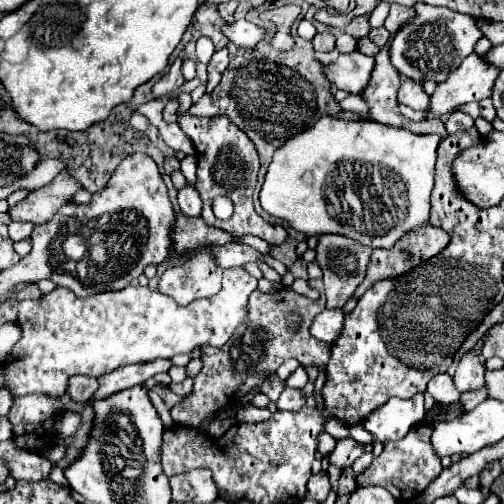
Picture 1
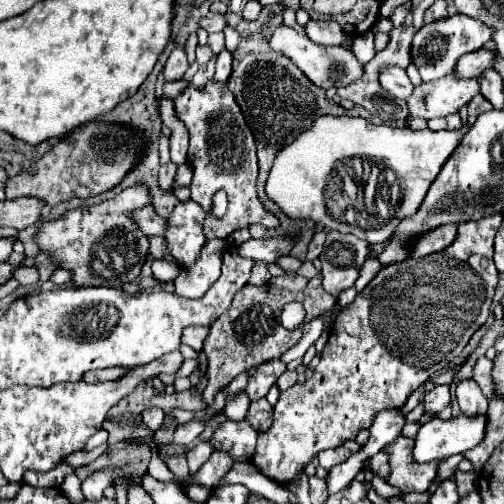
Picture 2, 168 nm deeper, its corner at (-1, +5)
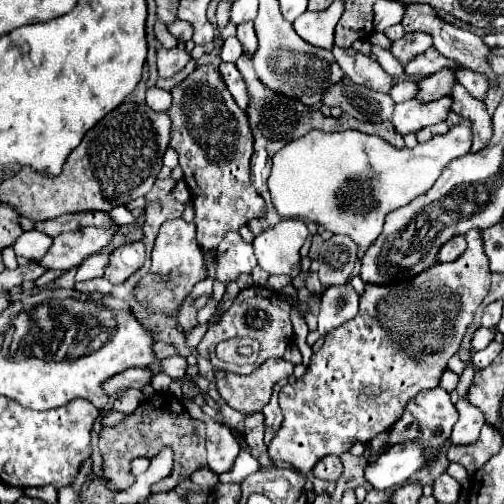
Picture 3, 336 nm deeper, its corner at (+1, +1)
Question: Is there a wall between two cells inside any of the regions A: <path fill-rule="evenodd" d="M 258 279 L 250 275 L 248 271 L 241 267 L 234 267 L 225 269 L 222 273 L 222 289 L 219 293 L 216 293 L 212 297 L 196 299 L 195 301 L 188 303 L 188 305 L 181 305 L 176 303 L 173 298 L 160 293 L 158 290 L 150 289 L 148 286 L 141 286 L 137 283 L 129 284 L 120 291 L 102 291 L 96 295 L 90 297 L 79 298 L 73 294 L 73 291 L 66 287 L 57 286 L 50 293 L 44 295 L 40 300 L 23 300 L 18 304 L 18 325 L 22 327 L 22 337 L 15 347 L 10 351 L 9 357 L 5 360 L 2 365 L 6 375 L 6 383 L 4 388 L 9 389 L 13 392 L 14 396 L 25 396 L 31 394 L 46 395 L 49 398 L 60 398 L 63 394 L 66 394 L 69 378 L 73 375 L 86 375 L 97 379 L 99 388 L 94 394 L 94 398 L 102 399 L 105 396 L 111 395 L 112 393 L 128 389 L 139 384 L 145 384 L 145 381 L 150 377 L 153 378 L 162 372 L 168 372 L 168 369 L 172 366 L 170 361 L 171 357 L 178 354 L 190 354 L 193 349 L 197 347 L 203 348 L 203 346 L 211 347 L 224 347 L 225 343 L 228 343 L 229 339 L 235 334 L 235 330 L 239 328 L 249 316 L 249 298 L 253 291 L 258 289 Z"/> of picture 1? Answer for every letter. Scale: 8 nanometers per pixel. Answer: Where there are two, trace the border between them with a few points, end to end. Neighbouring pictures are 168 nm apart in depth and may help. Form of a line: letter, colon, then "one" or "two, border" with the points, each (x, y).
A: two, border (169, 360), (158, 357), (147, 362), (124, 364), (104, 372), (96, 378)

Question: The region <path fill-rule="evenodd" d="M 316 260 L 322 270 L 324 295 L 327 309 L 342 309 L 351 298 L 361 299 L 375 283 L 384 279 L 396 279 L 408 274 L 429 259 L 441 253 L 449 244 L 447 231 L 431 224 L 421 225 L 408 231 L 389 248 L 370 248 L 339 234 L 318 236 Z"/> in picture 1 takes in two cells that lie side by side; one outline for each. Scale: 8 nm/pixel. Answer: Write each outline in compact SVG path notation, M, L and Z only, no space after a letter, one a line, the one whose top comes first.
M431 224L421 225L413 228L413 231L408 231L405 235L389 248L375 248L371 254L369 264L366 271L365 279L360 283L360 286L355 290L355 300L361 299L363 294L375 283L384 281L384 279L396 279L408 274L409 271L415 269L429 259L441 253L449 244L450 235L447 231L434 227Z
M324 234L318 237L316 260L322 270L326 308L331 310L342 309L345 303L354 298L355 290L365 279L373 248L339 234Z

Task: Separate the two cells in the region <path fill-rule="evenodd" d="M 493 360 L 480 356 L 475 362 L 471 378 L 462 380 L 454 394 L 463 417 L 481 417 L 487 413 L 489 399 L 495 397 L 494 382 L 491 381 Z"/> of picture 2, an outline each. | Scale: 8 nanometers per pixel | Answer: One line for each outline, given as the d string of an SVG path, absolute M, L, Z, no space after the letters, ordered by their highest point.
M486 355L480 356L474 364L473 374L471 375L479 389L489 398L495 397L494 382L491 381L492 366L493 360L486 358Z
M472 377L459 382L454 394L463 417L481 417L487 413L490 398L479 389Z

